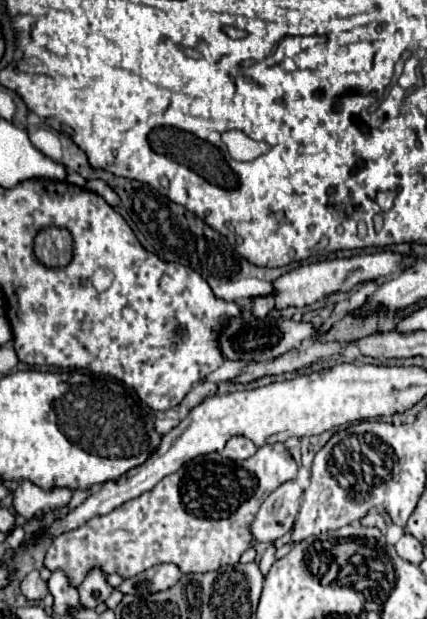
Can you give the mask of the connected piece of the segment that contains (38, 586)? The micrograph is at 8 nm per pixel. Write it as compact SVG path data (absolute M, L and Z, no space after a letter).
M28 574L22 580L20 590L28 600L42 600L48 594L48 582L44 582L40 574Z

